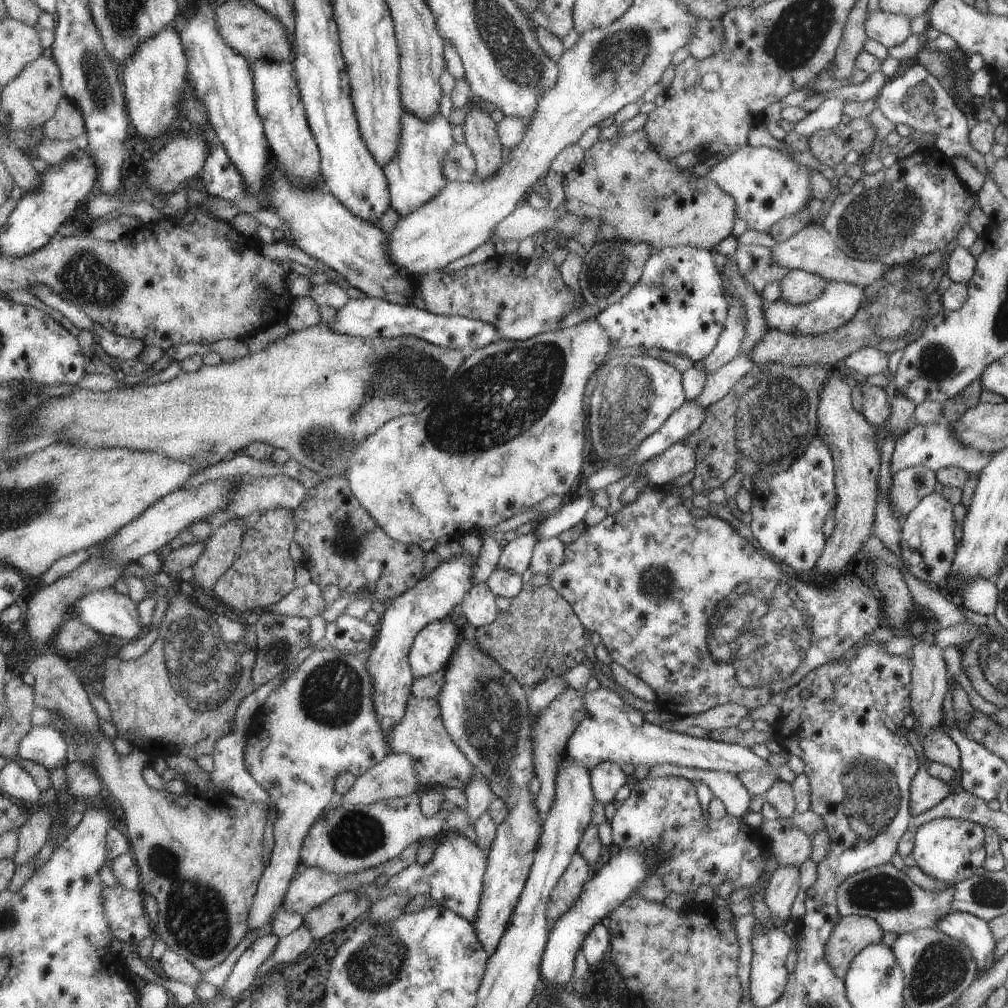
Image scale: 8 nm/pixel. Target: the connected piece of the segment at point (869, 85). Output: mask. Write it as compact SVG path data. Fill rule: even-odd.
M880 70L869 74L866 80L858 85L840 85L838 88L826 91L823 96L825 100L830 97L838 97L850 101L858 101L859 103L866 101L876 102L875 99L886 81L888 81L886 74Z

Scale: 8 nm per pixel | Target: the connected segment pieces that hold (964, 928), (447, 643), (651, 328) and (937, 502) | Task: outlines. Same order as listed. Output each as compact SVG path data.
M959 910L948 911L935 926L944 934L964 941L976 961L976 973L987 966L987 970L997 963L992 958L997 941L989 923L977 916Z
M449 616L429 622L417 634L411 650L414 676L425 677L437 673L449 664L454 646L458 642L458 628Z
M730 234L714 249L682 245L652 253L635 286L622 300L599 311L596 320L608 331L616 348L643 346L684 355L693 361L705 359L716 348L729 314L714 254L716 249L720 254L733 254L740 245Z
M935 491L925 496L910 514L903 519L901 528L901 556L908 570L918 580L929 586L941 587L949 578L952 570L957 540L954 538L954 516L946 498Z

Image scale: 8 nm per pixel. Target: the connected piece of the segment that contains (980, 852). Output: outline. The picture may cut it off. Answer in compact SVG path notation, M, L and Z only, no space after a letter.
M936 817L919 826L912 851L917 866L924 874L951 885L972 877L976 868L984 866L987 854L985 827L954 817Z

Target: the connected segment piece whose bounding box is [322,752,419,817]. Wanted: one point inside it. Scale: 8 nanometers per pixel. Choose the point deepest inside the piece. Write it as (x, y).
(393, 778)

